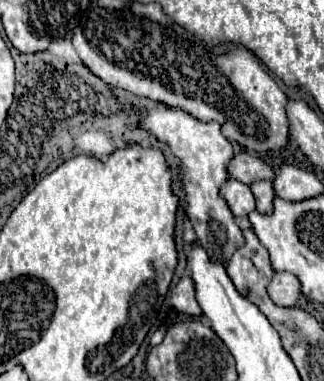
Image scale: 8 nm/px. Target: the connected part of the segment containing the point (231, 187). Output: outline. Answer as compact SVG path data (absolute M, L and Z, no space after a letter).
M228 179L222 189L220 195L226 199L230 211L234 217L246 217L252 209L254 209L254 201L252 201L252 191L248 189L246 183L240 181L232 181Z

